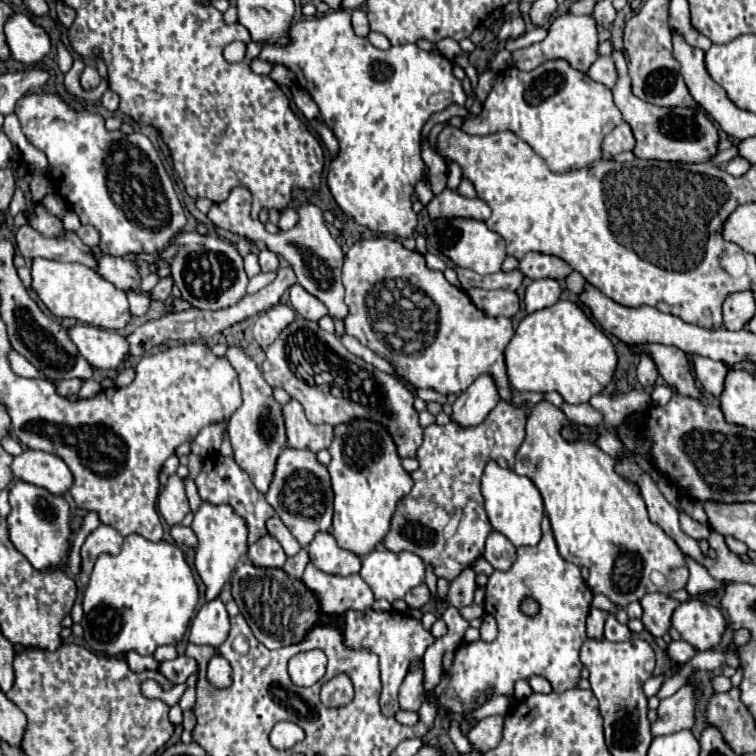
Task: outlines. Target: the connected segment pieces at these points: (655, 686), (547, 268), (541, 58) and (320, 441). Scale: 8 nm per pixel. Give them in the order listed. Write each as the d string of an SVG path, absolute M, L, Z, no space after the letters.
M659 674L659 676L651 676L645 684L643 684L643 690L645 690L645 694L651 698L651 696L655 696L657 692L659 692L659 688L663 686L663 682L665 682L665 676L663 674Z
M527 252L519 262L519 270L531 280L541 280L541 278L563 280L571 272L567 262L563 262L557 256L547 256L541 252Z
M563 14L563 16L553 20L553 24L549 26L549 34L547 34L547 38L543 42L533 44L533 46L523 48L523 50L515 50L513 52L513 64L519 70L531 72L531 70L539 68L543 62L561 58L561 60L567 60L575 70L587 72L591 62L595 62L595 58L599 58L597 48L599 48L599 42L597 42L597 22L595 22L595 18Z
M289 400L283 406L283 420L287 430L287 442L293 448L307 448L319 452L333 442L333 428L329 424L315 426L305 418L303 406L297 400Z

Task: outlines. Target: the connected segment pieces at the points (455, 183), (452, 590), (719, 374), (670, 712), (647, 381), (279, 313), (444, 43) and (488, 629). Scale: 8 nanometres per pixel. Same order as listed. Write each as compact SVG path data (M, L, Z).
M448 162L448 179L447 188L457 191L457 188L462 180L462 170L460 166L454 162Z
M467 566L467 570L463 570L459 576L455 576L449 582L449 592L445 596L445 602L457 610L463 606L469 606L469 604L473 604L475 588L477 588L475 570L473 570L473 566Z
M693 356L693 368L695 368L697 378L703 384L703 390L719 398L719 394L723 392L723 382L729 368L723 362L715 362L703 356Z
M685 684L673 696L661 700L657 712L659 720L653 722L653 734L673 734L683 728L693 728L697 708L697 686Z
M643 356L643 358L641 358L641 364L637 366L637 378L639 378L639 382L641 382L645 388L649 388L649 386L655 384L657 376L659 376L659 372L657 372L653 360L651 360L649 356Z
M277 304L269 308L265 314L259 314L253 326L253 336L261 348L267 348L281 334L281 330L285 330L293 320L295 320L295 310L291 306Z
M443 38L443 40L439 40L439 42L437 42L437 48L441 50L443 56L459 56L459 54L465 54L453 38Z
M487 612L481 616L481 620L483 620L483 624L481 624L481 628L479 628L481 640L489 642L489 640L493 640L493 638L497 636L497 622L495 622L495 618L493 618L491 614L487 614Z

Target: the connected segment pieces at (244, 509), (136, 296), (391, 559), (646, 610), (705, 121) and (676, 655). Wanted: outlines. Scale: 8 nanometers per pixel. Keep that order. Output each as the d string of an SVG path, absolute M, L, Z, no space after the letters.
M221 454L207 456L203 462L203 470L197 476L197 488L199 488L201 500L207 500L211 504L231 504L235 508L235 512L249 526L249 544L257 542L263 534L267 534L265 520L273 516L273 508L267 504L265 496L253 486L249 476L235 464L233 458L225 458Z
M129 290L129 292L127 292L127 298L129 298L131 312L133 312L135 316L143 316L143 314L145 314L145 302L151 302L145 294L135 292L135 290Z
M373 550L363 558L361 578L369 584L375 598L385 598L389 602L405 598L405 594L423 584L425 562L413 552L391 552Z
M645 594L641 600L643 606L643 624L645 630L655 638L663 636L671 626L671 614L679 606L679 602L665 594Z
M613 50L613 60L617 66L617 84L613 88L615 106L621 110L625 122L631 126L633 136L637 140L633 154L645 160L667 160L667 162L707 162L717 152L717 130L709 116L701 108L659 108L639 100L631 92L631 80L627 74L627 62L623 52Z
M673 640L673 642L669 642L667 648L665 648L665 656L667 656L667 660L671 660L673 664L687 662L693 654L695 654L693 646L687 644L687 642L683 642L683 640L679 640L679 642Z

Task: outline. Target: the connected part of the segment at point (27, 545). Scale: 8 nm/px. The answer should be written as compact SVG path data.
M13 482L9 492L11 512L7 516L7 532L11 544L31 562L35 570L65 570L67 556L73 544L71 510L63 496L51 494L27 482Z

